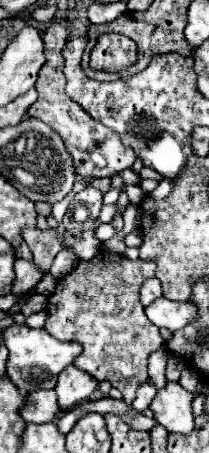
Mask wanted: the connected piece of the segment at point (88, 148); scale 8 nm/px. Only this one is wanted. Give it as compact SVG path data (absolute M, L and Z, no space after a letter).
M52 22L46 32L44 32L44 44L46 44L46 64L40 70L38 82L36 82L36 90L38 90L38 100L30 106L28 116L38 118L46 124L50 124L66 142L66 148L70 152L70 156L74 158L76 164L76 172L78 176L92 176L92 178L112 178L114 174L120 174L122 170L130 168L136 160L134 150L126 148L120 140L120 136L106 128L104 124L92 120L86 112L82 112L82 108L70 100L70 96L66 96L66 78L64 78L64 60L62 60L62 48L68 40L68 30L64 26L64 22Z

